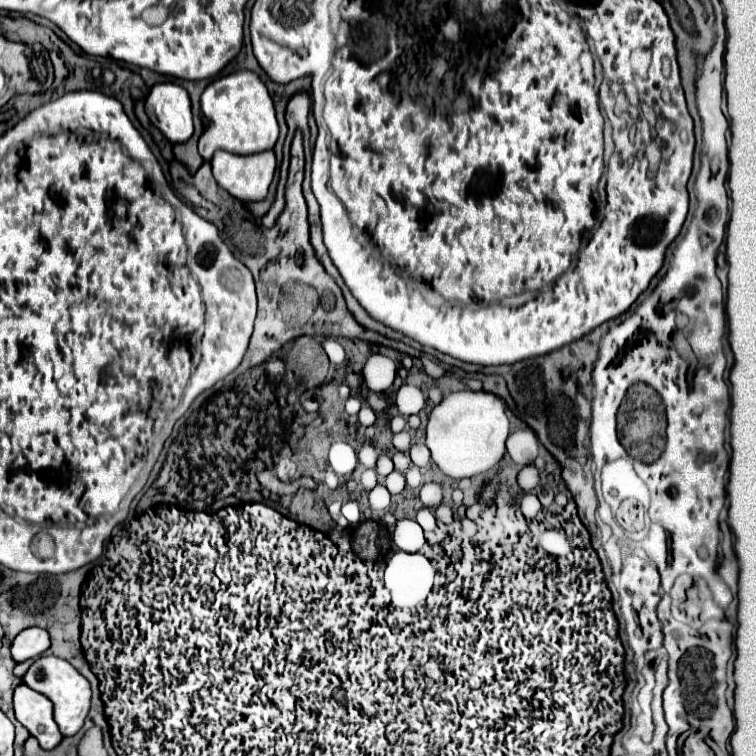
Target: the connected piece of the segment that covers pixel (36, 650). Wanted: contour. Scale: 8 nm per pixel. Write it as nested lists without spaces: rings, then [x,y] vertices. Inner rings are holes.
[[[25,628],[17,634],[11,644],[11,656],[15,662],[25,662],[29,658],[41,656],[49,648],[49,634],[41,628]]]

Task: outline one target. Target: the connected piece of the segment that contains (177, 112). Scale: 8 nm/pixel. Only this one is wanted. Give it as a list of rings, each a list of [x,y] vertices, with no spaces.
[[[173,82],[155,84],[145,100],[145,112],[153,126],[161,130],[161,134],[171,144],[187,142],[193,134],[193,116],[191,116],[191,100],[185,88]]]

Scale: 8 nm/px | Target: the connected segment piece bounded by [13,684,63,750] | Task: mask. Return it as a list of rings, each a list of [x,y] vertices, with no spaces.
[[[19,684],[13,694],[15,718],[35,736],[43,750],[53,750],[61,740],[61,732],[53,720],[53,704],[43,694]]]

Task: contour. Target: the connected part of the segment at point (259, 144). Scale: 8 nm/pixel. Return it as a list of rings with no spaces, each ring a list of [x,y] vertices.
[[[251,70],[233,72],[229,76],[213,80],[201,94],[201,110],[209,120],[199,138],[199,154],[205,160],[211,160],[217,150],[233,154],[255,154],[271,150],[277,142],[279,124],[275,120],[273,100],[267,92],[267,86]]]

